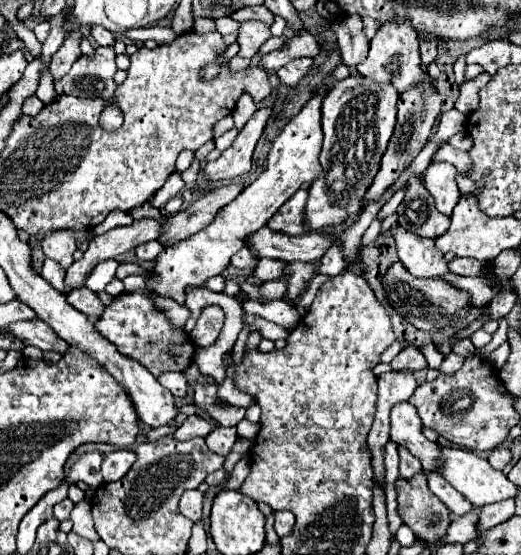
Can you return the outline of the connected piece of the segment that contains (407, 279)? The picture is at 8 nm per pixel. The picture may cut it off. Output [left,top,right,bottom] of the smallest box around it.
[383,261,469,331]

